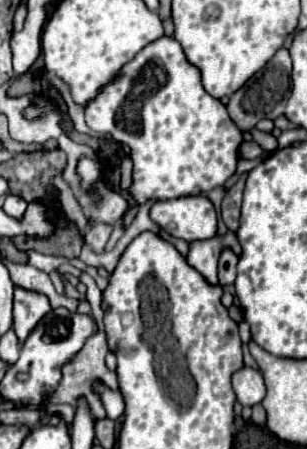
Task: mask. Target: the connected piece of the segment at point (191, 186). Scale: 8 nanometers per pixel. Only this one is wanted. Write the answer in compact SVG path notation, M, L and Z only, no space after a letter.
M167 36L145 46L123 68L119 80L85 106L85 120L91 130L109 134L131 150L135 206L123 217L125 228L147 200L195 196L223 186L235 174L237 152L243 142L221 100L205 92L197 66L185 58L181 44Z

